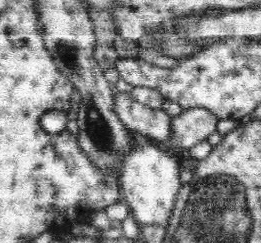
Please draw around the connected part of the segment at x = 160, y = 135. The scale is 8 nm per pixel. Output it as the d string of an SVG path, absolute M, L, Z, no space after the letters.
M122 92L113 96L112 105L118 117L130 131L139 132L150 141L163 142L171 148L171 116L163 109L149 108L133 100L129 94Z

